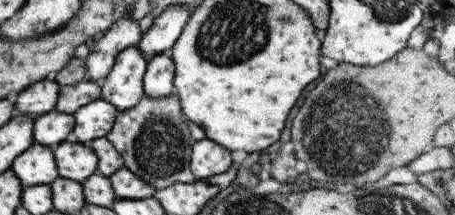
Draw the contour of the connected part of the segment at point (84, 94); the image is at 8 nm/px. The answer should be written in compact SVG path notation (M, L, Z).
M88 79L77 82L73 86L59 85L54 110L72 115L80 106L99 99L100 94L101 88L99 83L91 82Z

